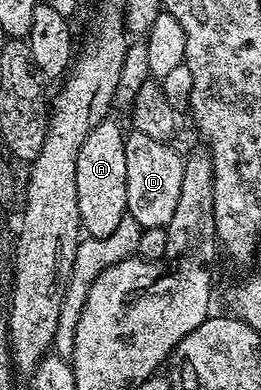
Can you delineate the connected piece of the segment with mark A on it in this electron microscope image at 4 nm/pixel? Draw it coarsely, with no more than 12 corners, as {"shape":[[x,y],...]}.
{"shape":[[108,117],[77,153],[77,209],[92,239],[127,214],[125,131]]}

